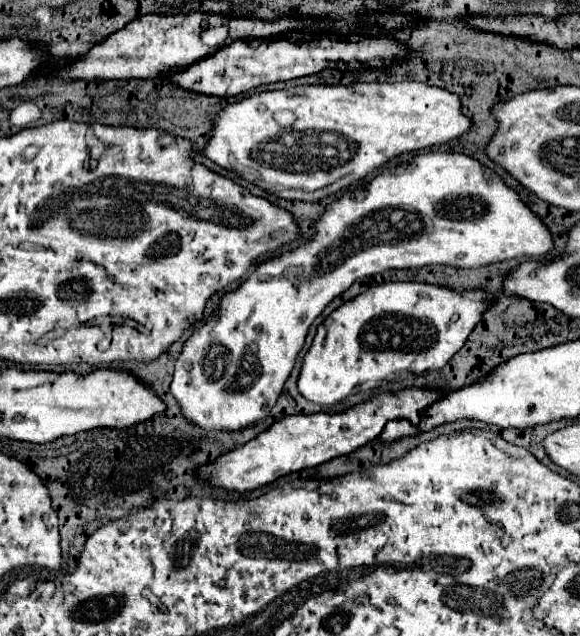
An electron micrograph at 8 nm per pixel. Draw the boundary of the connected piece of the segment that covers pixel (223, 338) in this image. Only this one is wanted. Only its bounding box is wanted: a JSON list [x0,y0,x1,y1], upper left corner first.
[171,153,553,431]

